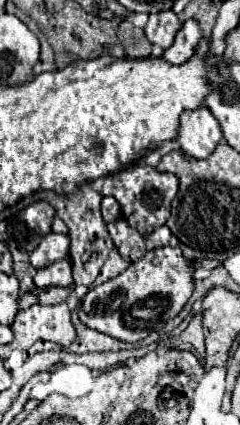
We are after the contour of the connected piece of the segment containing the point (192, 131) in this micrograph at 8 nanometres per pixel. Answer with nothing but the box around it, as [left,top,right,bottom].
[177,106,221,158]

